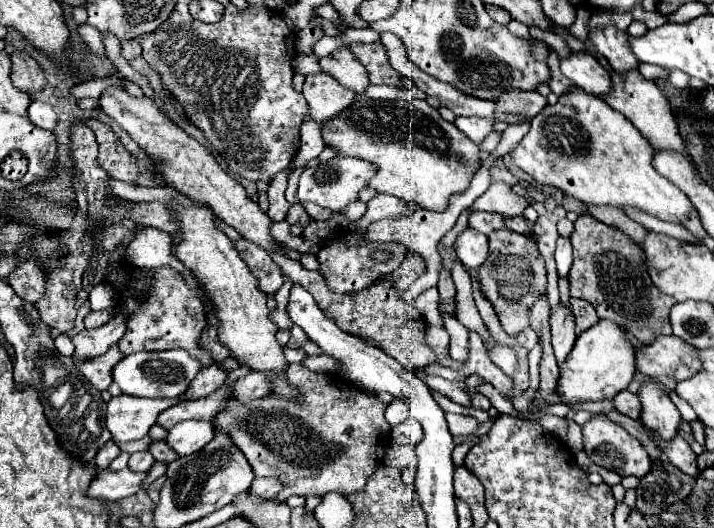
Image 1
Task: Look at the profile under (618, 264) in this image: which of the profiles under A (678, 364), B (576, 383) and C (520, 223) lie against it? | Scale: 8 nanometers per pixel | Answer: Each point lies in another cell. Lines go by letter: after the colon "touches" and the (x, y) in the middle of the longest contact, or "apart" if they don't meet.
A: touches (657, 337)
B: touches (615, 322)
C: apart

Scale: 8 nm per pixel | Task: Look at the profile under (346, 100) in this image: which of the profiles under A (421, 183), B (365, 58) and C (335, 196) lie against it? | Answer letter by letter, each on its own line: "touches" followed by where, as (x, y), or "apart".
A: touches (340, 112)
B: apart
C: apart

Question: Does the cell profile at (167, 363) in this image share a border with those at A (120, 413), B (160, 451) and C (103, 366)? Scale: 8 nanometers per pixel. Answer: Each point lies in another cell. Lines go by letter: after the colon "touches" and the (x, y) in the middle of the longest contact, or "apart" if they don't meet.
A: touches (148, 397)
B: apart
C: touches (112, 368)

